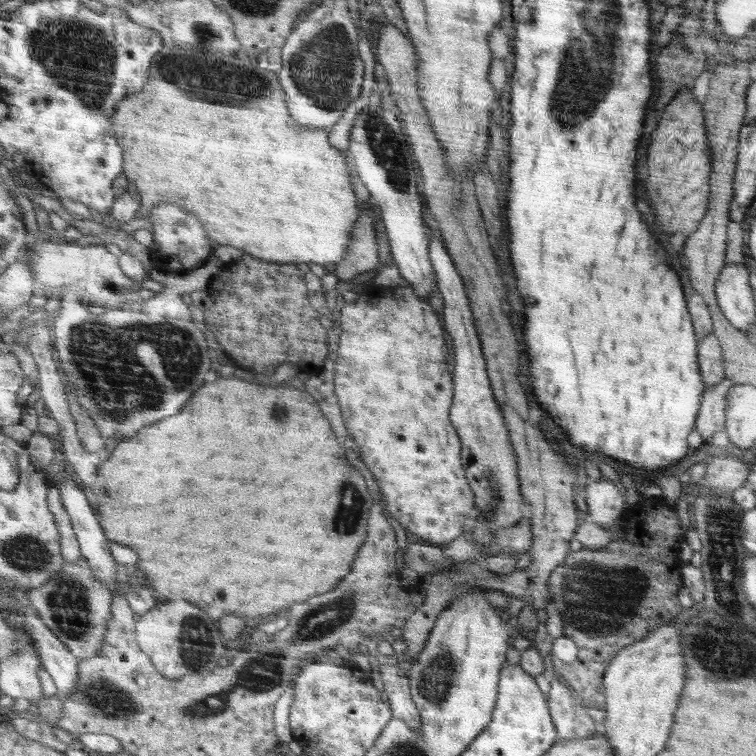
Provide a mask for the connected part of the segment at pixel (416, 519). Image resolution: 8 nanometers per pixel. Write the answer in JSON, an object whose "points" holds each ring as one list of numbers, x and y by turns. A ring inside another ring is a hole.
{"points":[[410,286,398,287,398,296,394,294,394,290,389,287,382,287,382,298,380,298,380,294,378,294,378,289,374,289,374,294,368,298,366,294,366,300,362,297,357,298,353,303,345,303,345,305,341,308,338,316,338,323,341,327,341,333,339,334,339,344,338,344,338,353,336,361,334,362,334,394,338,400,338,404,340,408,342,408,342,416,344,416,344,424,348,424,348,432,350,432,350,436,354,438,354,444,358,447,358,452,360,453,360,461,366,464,367,469,373,474,374,481,376,485,379,487,379,492,384,495,386,498,386,508,388,512,390,512,390,516,402,526,406,531,412,532,412,534,416,534,416,536,421,536,422,540,426,540,426,542,430,542,431,545,442,546,444,544,451,543,454,539,458,539,460,535,464,533,466,529,465,525,470,520,471,515,474,511,475,506,475,493,470,492,471,486,468,485,468,480,466,478,466,472,463,464,460,464,460,440,458,440,459,434,454,432,454,424,450,418,450,411,452,406,452,374,448,374,448,370,446,370,446,366,444,366,444,358,446,358,446,352,448,352,448,348,446,348,446,340,444,340,444,330,442,330,442,324,440,324,440,318,438,318,438,314,432,310,432,306,428,306,428,304,424,304,424,302,420,302,418,296,415,295,414,290]]}

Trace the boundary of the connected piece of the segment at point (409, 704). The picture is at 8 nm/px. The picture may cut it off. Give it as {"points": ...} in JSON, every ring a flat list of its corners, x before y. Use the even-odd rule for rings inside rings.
{"points":[[387,664,381,666,379,672,394,718,403,720,411,728,421,728,421,716,411,698,405,664]]}

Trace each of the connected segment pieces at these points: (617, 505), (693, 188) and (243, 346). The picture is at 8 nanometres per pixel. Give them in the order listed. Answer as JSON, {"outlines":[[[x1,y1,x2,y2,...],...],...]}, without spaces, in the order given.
{"outlines":[[[604,476,599,482,588,482,585,489,588,521,603,529,615,526,628,506,623,493]],[[690,88,679,90,665,105,646,152,646,166,648,176,644,184,650,206,656,212,656,228,664,234,685,232,689,236,694,233,707,214,710,202,712,148,708,143,703,105,695,100]],[[246,252,242,262,227,265,206,290,215,303,206,313,206,327,214,331,235,366,266,376,284,362,300,364,310,374,321,371,316,366,328,360,330,348,318,314,308,306,314,299,304,264,264,261]]]}

